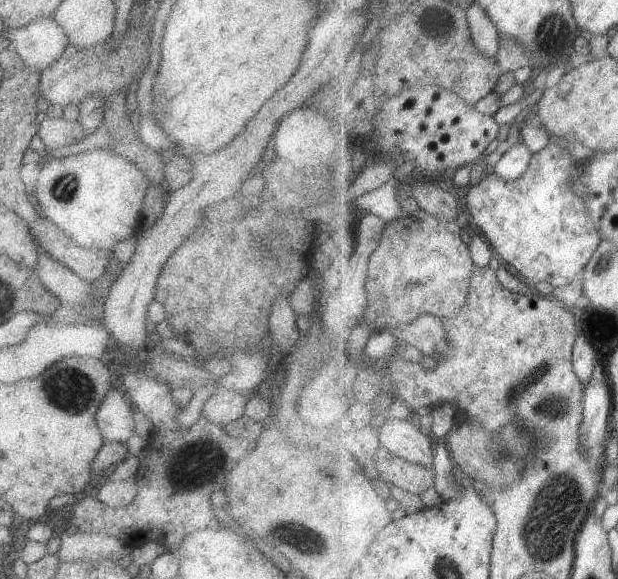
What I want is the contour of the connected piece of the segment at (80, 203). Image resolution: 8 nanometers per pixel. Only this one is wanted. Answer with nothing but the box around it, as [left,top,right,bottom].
[30,147,150,251]

